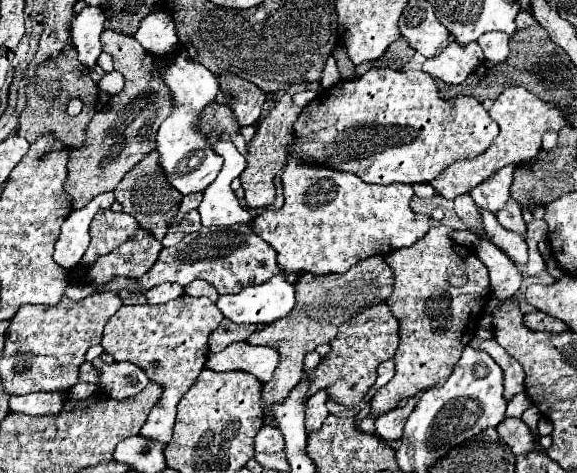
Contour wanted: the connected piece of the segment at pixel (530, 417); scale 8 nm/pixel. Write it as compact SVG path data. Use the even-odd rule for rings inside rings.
M532 405L529 409L527 409L521 416L521 419L529 426L531 431L539 438L539 433L537 432L537 423L542 417L539 409Z

